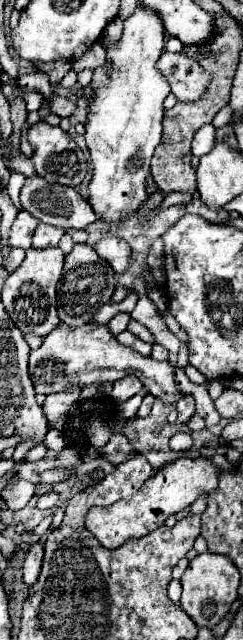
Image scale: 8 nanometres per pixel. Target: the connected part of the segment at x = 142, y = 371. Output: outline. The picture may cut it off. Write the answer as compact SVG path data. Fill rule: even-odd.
M60 325L44 339L40 349L30 353L30 379L36 393L42 395L64 391L70 385L86 387L92 383L114 383L128 373L138 375L138 379L150 389L150 393L164 403L172 405L180 397L184 397L184 393L176 387L176 367L170 361L156 361L152 357L140 355L130 347L120 345L106 325L82 325L78 329Z

